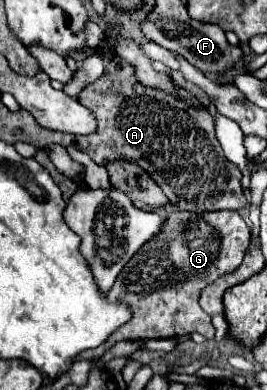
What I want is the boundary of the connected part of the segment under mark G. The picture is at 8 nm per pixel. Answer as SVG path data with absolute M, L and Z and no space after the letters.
M212 211L212 213L170 213L164 233L154 237L128 261L118 275L114 287L108 291L108 299L126 301L134 309L132 321L120 327L108 345L90 349L80 359L96 359L108 347L122 339L170 339L188 333L200 333L206 339L214 339L212 317L200 307L200 293L206 285L214 283L224 273L230 273L244 259L244 245L250 241L250 229L236 211Z

